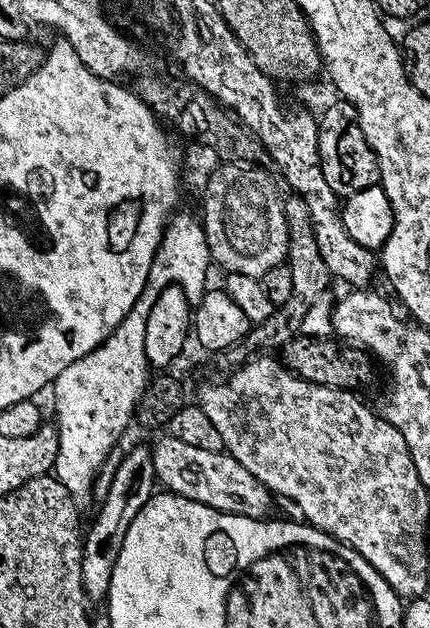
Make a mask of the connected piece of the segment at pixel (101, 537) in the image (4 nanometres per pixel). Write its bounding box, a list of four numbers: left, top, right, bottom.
[81,445,156,604]

